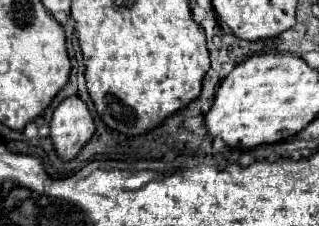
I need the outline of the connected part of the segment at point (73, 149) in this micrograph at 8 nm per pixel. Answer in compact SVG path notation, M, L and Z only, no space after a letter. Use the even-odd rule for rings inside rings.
M70 96L56 106L50 122L50 136L58 156L72 160L92 134L94 120L88 106L78 96Z

